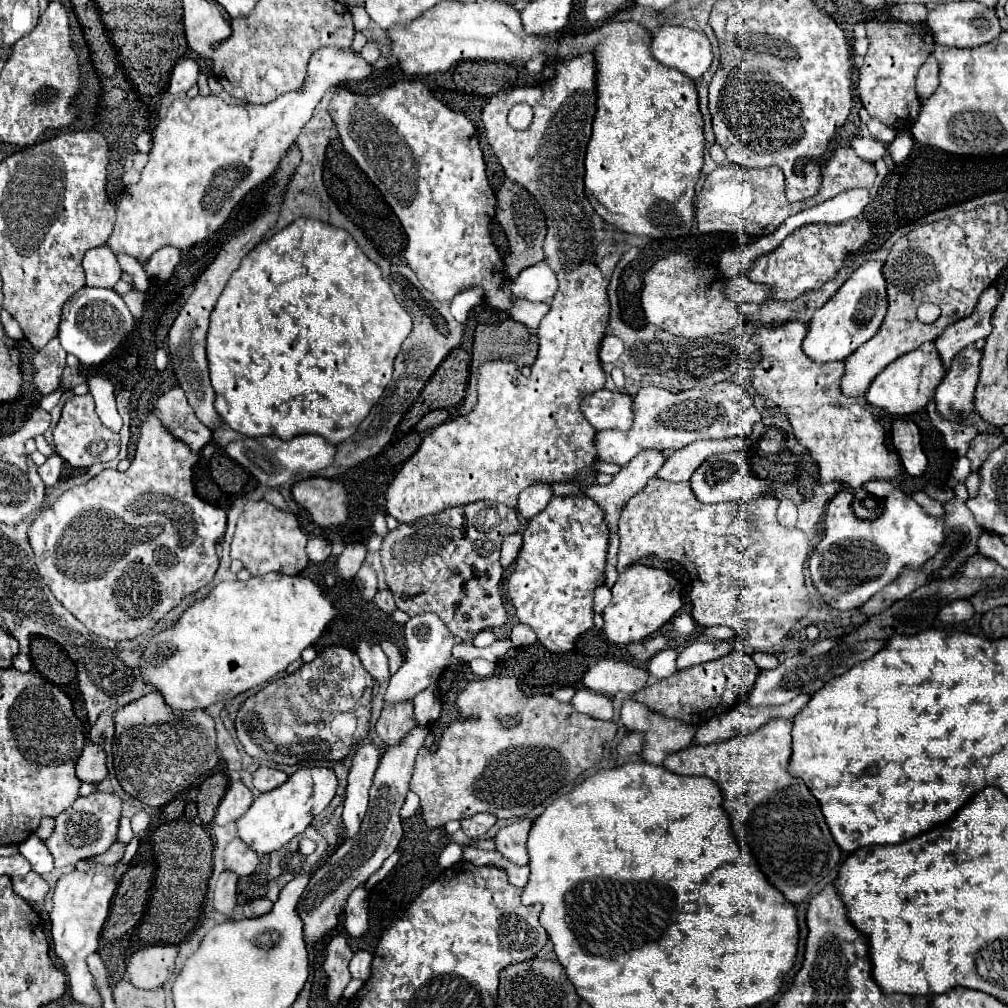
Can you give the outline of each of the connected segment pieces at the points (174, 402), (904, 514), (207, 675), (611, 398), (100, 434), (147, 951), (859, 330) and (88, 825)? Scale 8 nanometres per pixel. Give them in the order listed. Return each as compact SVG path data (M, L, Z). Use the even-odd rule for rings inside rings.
M176 385L158 397L154 411L164 423L168 423L170 433L188 443L194 451L200 451L212 441L212 429L202 425L202 421L194 415L194 409L188 405L182 387Z
M870 481L866 491L884 501L884 511L876 521L862 521L852 513L852 491L840 491L828 505L824 539L810 557L812 585L822 597L832 595L832 607L852 611L864 605L884 585L894 581L904 565L920 567L934 557L944 541L944 517L928 515L912 497L888 481Z
M266 573L252 577L250 581L224 581L210 591L202 601L188 607L178 623L158 633L150 645L144 647L144 679L154 685L166 699L166 703L178 711L206 709L212 703L226 701L252 687L266 683L268 679L284 673L290 663L300 659L302 651L314 645L326 631L328 623L338 617L338 609L326 591L302 575Z
M600 389L584 397L582 413L596 431L604 431L604 429L628 431L634 423L632 395Z
M92 395L72 397L62 409L62 417L54 429L54 449L70 467L90 467L94 463L106 463L116 459L120 449L120 435L104 427L96 415Z
M150 945L136 951L128 961L130 983L140 989L160 989L174 975L178 949L172 945Z
M864 261L830 297L830 301L812 315L808 335L802 343L804 353L812 361L844 361L850 353L854 353L860 345L878 333L888 309L888 293L882 267L884 261Z
M96 791L88 797L78 797L72 807L68 807L64 813L56 817L56 827L52 837L46 841L46 847L50 849L54 857L54 867L72 867L78 859L96 857L110 849L110 845L116 841L118 821L120 821L122 801L118 795Z

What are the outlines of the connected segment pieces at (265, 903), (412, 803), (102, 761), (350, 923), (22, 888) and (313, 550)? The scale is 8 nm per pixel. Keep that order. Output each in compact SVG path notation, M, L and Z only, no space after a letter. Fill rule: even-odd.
M262 897L262 899L256 899L256 901L246 903L242 909L244 909L244 915L246 915L246 917L260 917L260 915L268 913L268 911L272 909L272 905L274 905L274 903L272 903L270 899Z
M410 791L410 793L408 793L408 797L406 797L406 803L404 803L404 807L402 807L402 819L410 817L410 815L418 809L418 805L420 805L418 795L416 795L414 791Z
M88 743L82 751L82 755L78 757L76 771L84 783L100 783L108 775L104 747Z
M356 887L346 903L344 909L344 917L346 917L346 931L352 937L360 937L368 931L368 908L367 906L368 892L364 887Z
M28 873L28 877L12 877L14 893L26 901L34 901L42 907L44 895L48 893L48 883L38 873Z
M314 535L308 539L306 553L310 561L324 561L330 555L330 543L322 535Z

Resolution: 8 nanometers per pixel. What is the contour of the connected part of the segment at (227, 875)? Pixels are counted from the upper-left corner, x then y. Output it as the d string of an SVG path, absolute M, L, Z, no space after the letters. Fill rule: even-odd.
M222 871L216 881L214 907L224 915L232 915L238 905L236 903L236 883L238 883L238 875L232 871Z

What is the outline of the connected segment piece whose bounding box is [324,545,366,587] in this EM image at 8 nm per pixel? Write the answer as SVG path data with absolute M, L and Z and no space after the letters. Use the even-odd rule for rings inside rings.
M346 545L344 553L342 553L342 555L338 557L338 561L336 561L336 565L338 565L336 573L324 577L326 585L328 585L328 587L334 585L338 577L344 577L344 579L354 577L354 575L358 573L358 569L362 567L364 557L366 557L366 547L364 547L364 545Z

